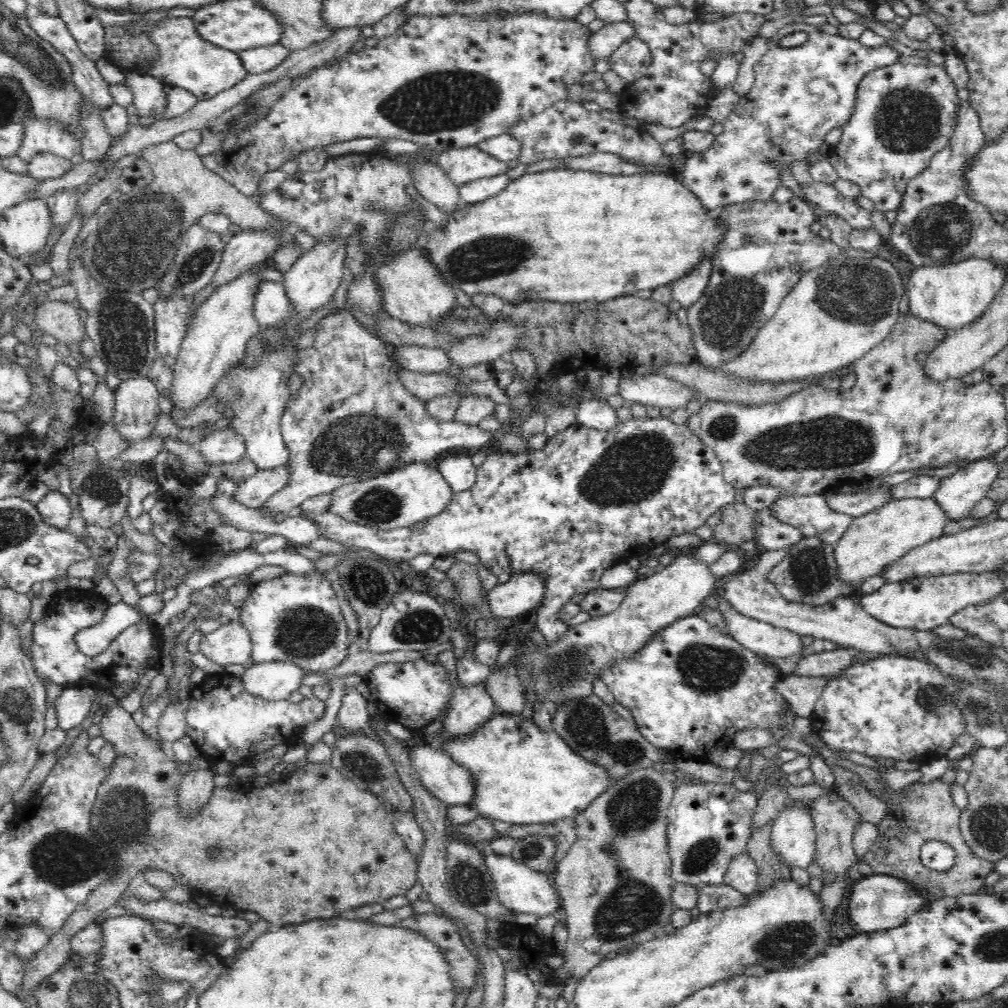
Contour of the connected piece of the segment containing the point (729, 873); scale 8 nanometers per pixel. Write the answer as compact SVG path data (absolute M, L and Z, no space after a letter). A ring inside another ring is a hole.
M747 853L740 854L728 866L723 883L750 896L759 888L759 868Z

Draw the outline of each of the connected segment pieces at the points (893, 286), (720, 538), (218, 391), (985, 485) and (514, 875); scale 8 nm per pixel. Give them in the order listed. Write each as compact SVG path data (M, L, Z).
M840 254L838 257L832 258L827 262L824 262L822 266L818 268L812 268L812 270L806 270L792 286L792 290L788 292L786 296L780 302L778 310L775 315L768 320L768 322L756 333L756 339L750 344L750 348L740 356L740 358L732 359L732 362L728 362L723 369L726 375L734 375L738 379L746 379L752 381L772 381L772 383L786 383L787 381L798 381L799 379L806 379L810 376L816 376L818 374L826 374L831 371L838 371L844 367L854 365L856 360L863 358L876 346L880 345L882 341L887 340L888 336L892 332L893 326L896 324L897 318L900 314L899 304L902 300L902 295L906 292L904 288L904 282L902 281L902 275L892 262L882 257L856 257L849 258Z
M731 502L720 508L720 521L713 527L713 540L722 544L742 544L742 541L754 538L753 526L756 526L756 521L753 521L753 516L756 516L756 511L753 511L744 503Z
M270 344L264 346L265 353L260 358L258 368L232 370L237 365L232 366L212 392L228 405L225 418L232 420L231 428L244 437L248 458L262 472L289 464L289 450L281 433L280 422L291 398L287 387L288 380L293 376L293 357L296 351L271 352Z
M993 455L970 460L946 478L933 497L951 520L966 518L999 478L1003 462L995 460Z
M485 850L483 864L488 869L495 885L495 892L502 906L515 913L537 914L539 917L546 914L558 915L561 912L558 903L559 895L554 892L546 872L540 872L525 866L522 862L514 860L511 855L498 855L490 850Z

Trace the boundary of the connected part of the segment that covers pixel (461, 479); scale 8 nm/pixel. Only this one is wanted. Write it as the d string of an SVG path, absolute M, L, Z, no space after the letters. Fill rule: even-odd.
M469 452L443 455L435 461L435 465L453 493L468 491L477 482L477 466L472 463L471 453Z

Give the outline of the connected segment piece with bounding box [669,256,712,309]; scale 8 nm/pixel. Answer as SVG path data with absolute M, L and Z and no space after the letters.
M706 256L698 268L690 270L688 274L672 280L669 284L672 289L672 298L678 300L685 309L698 301L704 288L708 286L712 270L712 260Z

